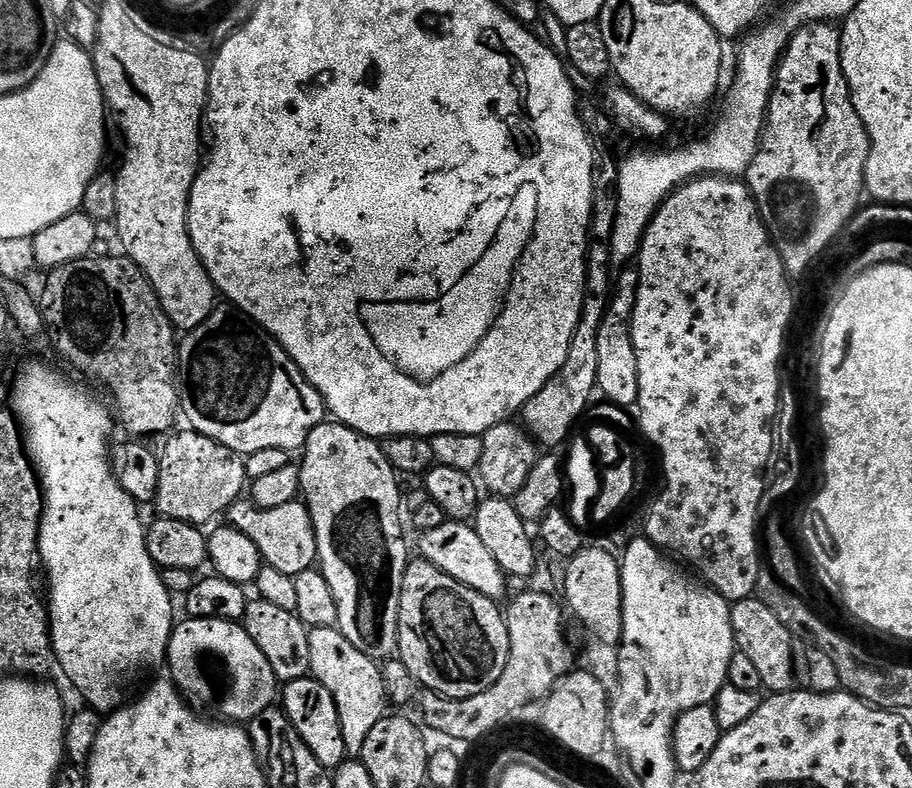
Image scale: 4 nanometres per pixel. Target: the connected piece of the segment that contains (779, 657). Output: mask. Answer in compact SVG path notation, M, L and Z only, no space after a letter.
M758 598L738 601L731 605L732 634L736 639L739 655L748 659L756 676L769 689L769 693L790 692L797 687L796 671L794 670L793 633L788 631L782 622L778 622L774 610L766 606Z

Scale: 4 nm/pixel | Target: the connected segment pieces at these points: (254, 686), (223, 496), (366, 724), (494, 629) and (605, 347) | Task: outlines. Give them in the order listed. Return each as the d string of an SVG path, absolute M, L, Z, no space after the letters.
M235 620L179 621L168 643L167 664L167 675L181 696L197 712L224 722L253 720L262 710L273 707L272 699L278 696L278 681L266 654L254 646L243 623Z
M177 431L167 437L168 445L159 453L158 490L154 501L161 517L181 520L187 524L205 526L215 516L223 517L231 504L246 492L248 475L244 469L245 457L230 450L214 438L201 432Z
M339 627L314 628L309 631L310 672L316 681L330 692L330 698L337 707L338 722L342 726L342 738L346 742L348 756L359 757L370 730L386 715L384 679L380 673L381 665L372 660L358 646L353 646L343 636Z
M409 559L402 578L398 659L421 689L453 701L482 694L502 678L509 654L508 621L497 601L450 578L429 560Z
M635 267L619 269L614 280L614 291L608 301L608 309L598 330L598 378L596 386L599 395L604 395L612 404L628 408L640 399L638 394L638 358L634 354L632 341L632 311L636 305L636 291L640 285L640 274Z

